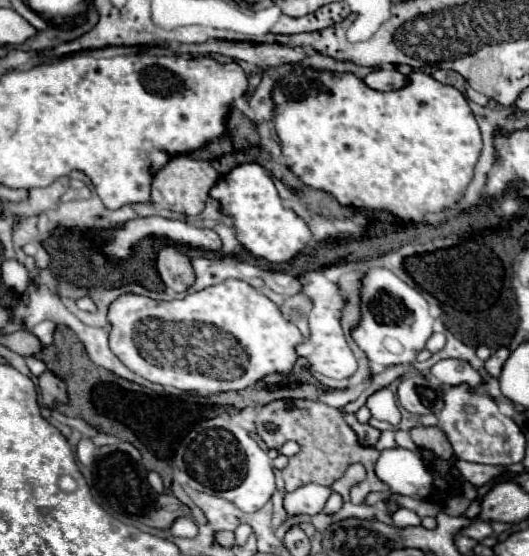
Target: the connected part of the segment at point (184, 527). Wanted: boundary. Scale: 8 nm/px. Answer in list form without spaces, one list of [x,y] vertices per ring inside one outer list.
[[[181,516],[169,526],[169,532],[173,536],[179,536],[179,538],[195,538],[197,536],[197,524],[193,522],[191,516]]]

